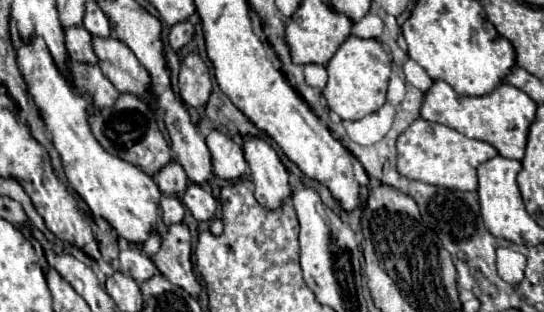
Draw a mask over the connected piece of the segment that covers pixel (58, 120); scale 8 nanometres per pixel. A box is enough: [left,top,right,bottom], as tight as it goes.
[18,37,168,245]

